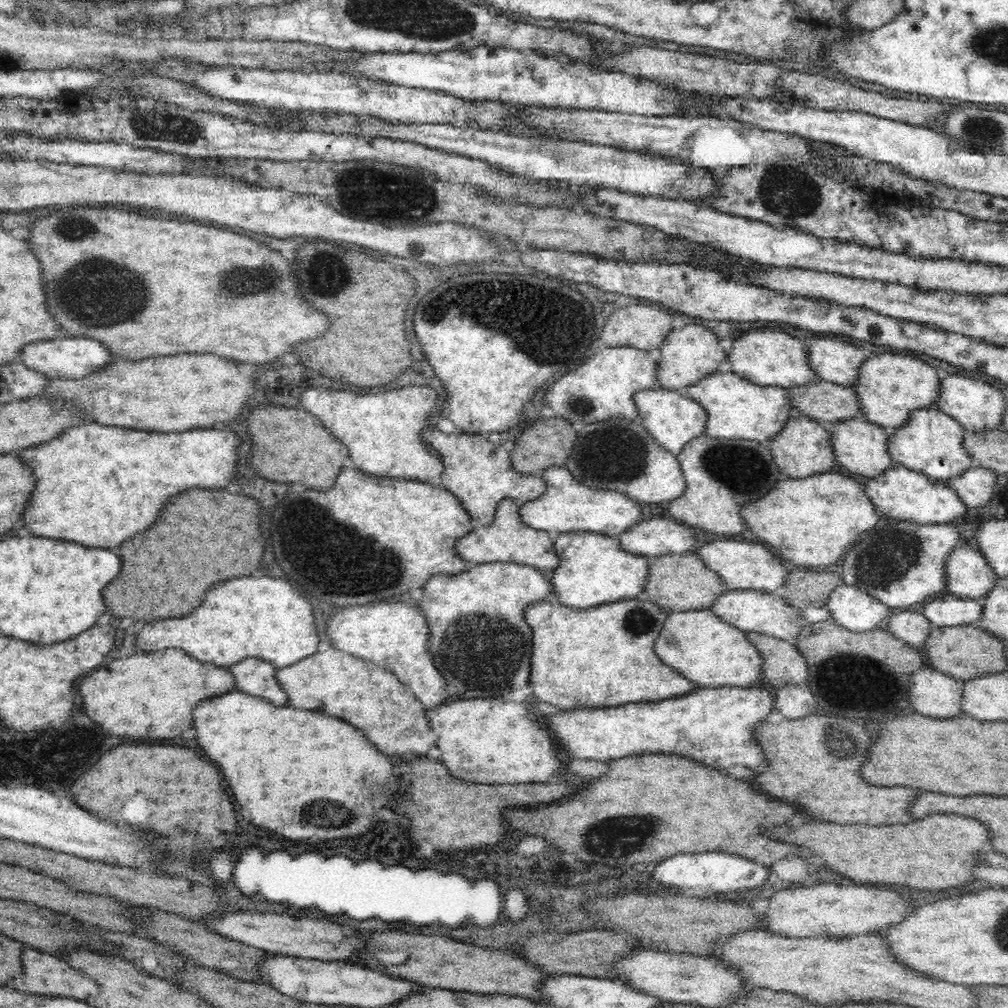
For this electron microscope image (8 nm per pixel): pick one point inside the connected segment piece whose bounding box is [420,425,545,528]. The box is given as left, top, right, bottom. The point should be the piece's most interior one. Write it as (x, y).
(478, 473)

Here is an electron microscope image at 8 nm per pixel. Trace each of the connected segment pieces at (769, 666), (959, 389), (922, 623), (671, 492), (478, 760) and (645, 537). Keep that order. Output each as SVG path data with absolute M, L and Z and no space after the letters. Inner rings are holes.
M757 632L744 633L756 645L762 657L762 672L774 689L786 684L808 684L806 659L796 648L794 641Z
M952 374L940 380L940 388L934 402L944 414L956 419L966 432L976 430L994 430L1000 427L1007 400L1000 389L980 380L972 380L965 374Z
M891 611L886 620L888 631L902 642L912 647L921 649L930 634L928 619L921 613L915 611Z
M610 418L594 422L582 430L578 428L576 438L572 454L562 466L582 485L596 490L620 492L640 505L671 501L684 494L686 479L677 455L661 448L639 418Z
M458 700L430 712L432 730L438 734L442 764L452 776L476 784L546 782L558 768L554 744L544 726L532 718L524 704L494 700Z
M641 519L620 534L626 552L652 558L664 554L684 554L695 544L693 528L674 519Z

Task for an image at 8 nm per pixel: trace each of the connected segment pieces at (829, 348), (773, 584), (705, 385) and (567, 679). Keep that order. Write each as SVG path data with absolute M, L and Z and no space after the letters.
M826 338L814 340L806 348L810 369L817 379L852 387L866 355L852 343Z
M714 540L698 548L698 557L704 565L716 572L723 585L722 590L758 590L768 593L778 593L784 583L788 568L780 557L774 556L762 544L752 542L736 542L736 540Z
M723 368L698 380L682 391L702 405L706 411L704 434L724 440L766 440L774 438L787 420L794 416L786 389L778 386L760 386Z
M636 597L578 609L566 605L554 607L546 601L540 601L532 602L524 610L524 618L534 634L530 670L530 686L534 692L530 692L530 696L558 706L560 710L572 710L576 706L620 706L642 700L654 702L698 688L680 673L664 665L654 653L656 636L660 634L667 618L656 603Z

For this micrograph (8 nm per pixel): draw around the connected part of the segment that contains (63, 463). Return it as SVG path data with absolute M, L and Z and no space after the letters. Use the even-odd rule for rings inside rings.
M80 424L68 428L58 438L28 448L20 454L24 464L34 470L36 490L22 516L24 526L36 536L76 542L82 546L120 546L126 538L144 532L156 522L168 498L190 488L222 488L234 480L238 436L230 430L188 430L180 434L156 434L120 430L100 424Z

